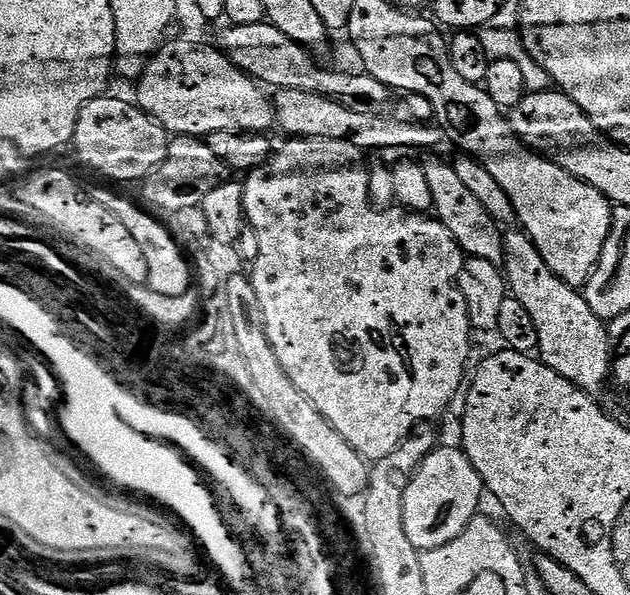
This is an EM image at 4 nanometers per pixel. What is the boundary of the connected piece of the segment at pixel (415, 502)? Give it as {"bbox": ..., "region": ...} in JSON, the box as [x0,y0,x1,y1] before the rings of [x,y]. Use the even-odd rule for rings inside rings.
{"bbox":[403,445,483,553],"region":[[[441,445],[431,452],[411,477],[411,485],[407,485],[407,493],[403,497],[403,529],[407,529],[411,545],[422,553],[455,541],[455,537],[465,532],[469,523],[479,515],[477,506],[483,496],[481,478],[464,450],[454,447]]]}

